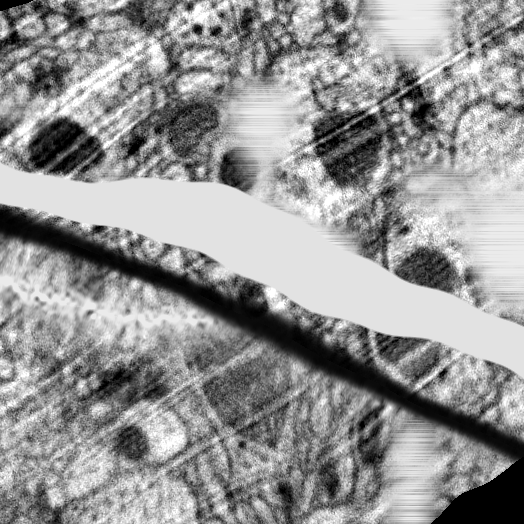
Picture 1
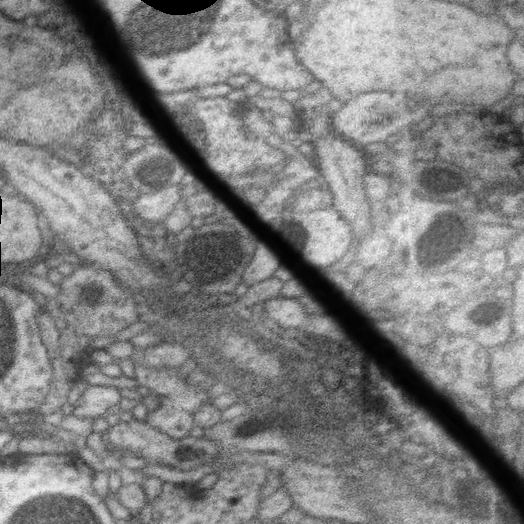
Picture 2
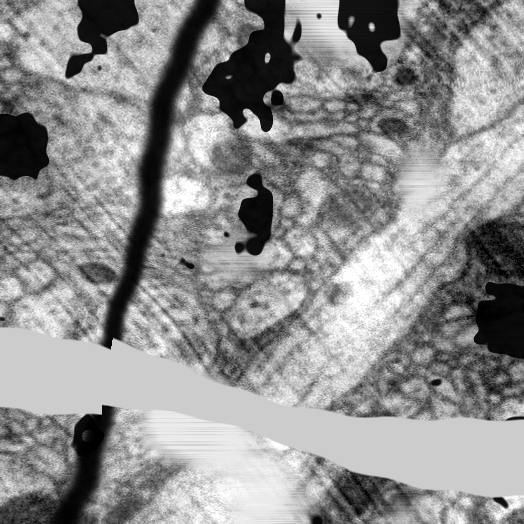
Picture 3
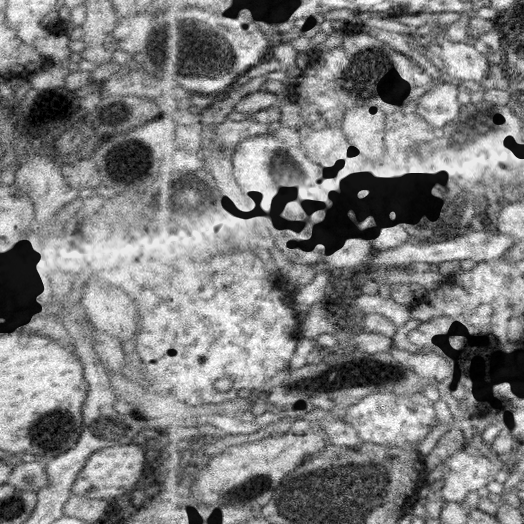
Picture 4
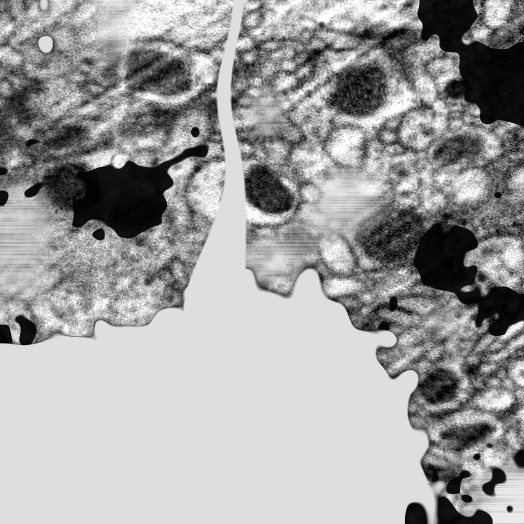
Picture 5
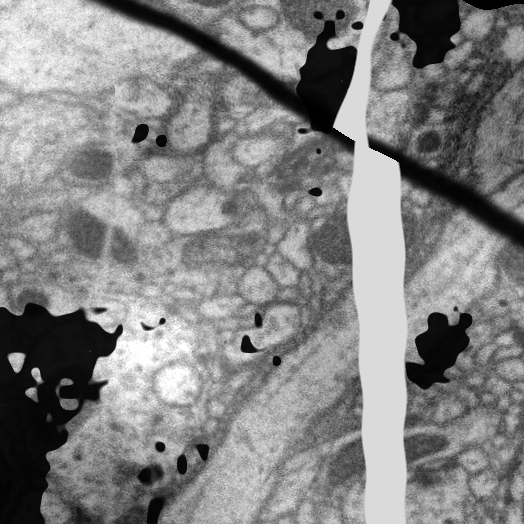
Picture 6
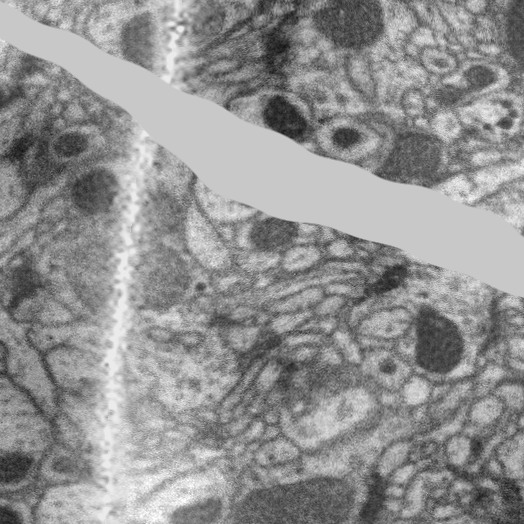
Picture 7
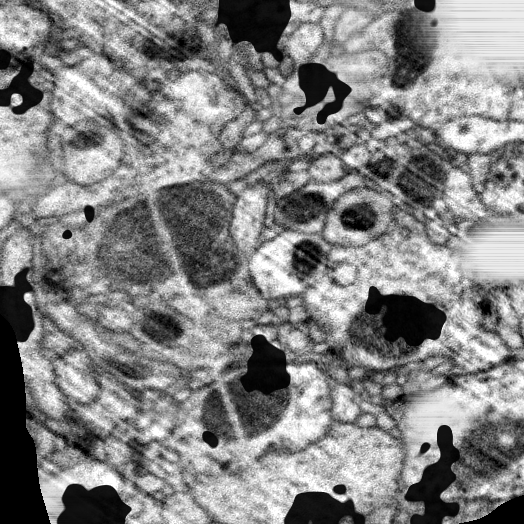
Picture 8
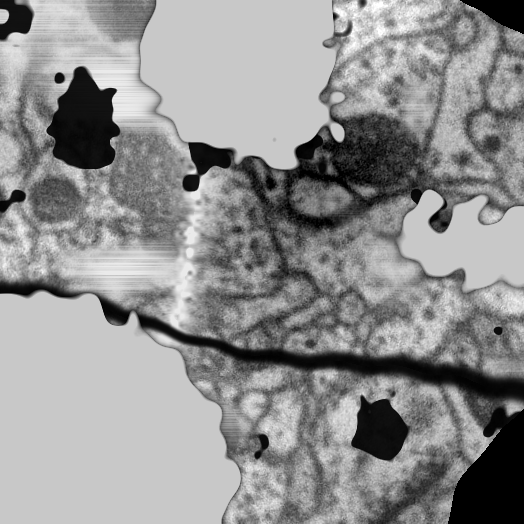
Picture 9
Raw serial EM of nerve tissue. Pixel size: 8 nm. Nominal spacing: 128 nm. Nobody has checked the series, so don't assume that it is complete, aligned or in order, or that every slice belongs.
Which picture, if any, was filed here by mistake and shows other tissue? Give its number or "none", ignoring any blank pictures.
9

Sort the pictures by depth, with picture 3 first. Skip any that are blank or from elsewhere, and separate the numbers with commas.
3, 6, 2, 5, 4, 7, 8, 1

